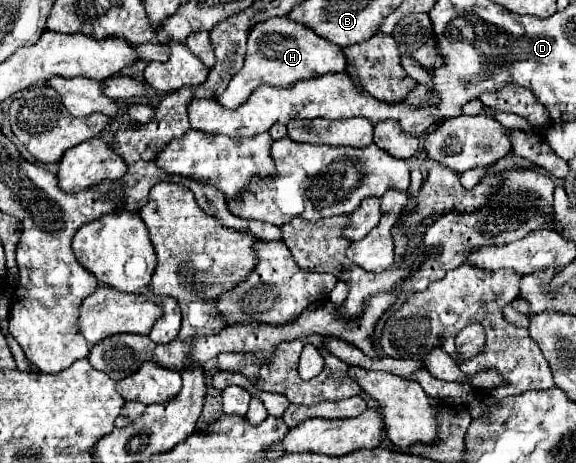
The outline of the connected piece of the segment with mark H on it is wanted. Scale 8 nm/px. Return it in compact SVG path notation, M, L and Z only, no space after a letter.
M286 16L276 20L266 20L264 24L256 24L248 34L248 50L242 70L230 80L226 92L218 96L218 102L224 108L238 108L242 106L254 88L268 84L268 86L288 86L298 80L316 78L328 72L344 72L346 60L340 46L324 40L310 28L288 20Z

